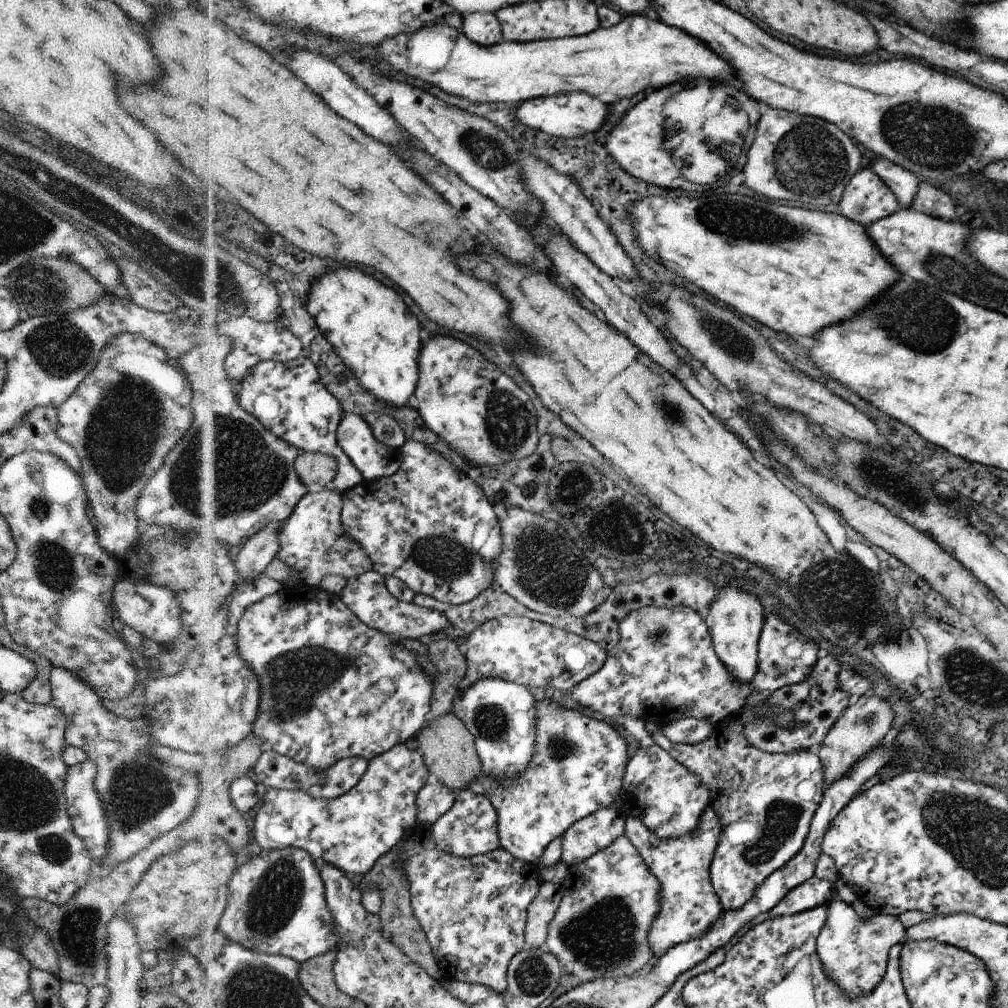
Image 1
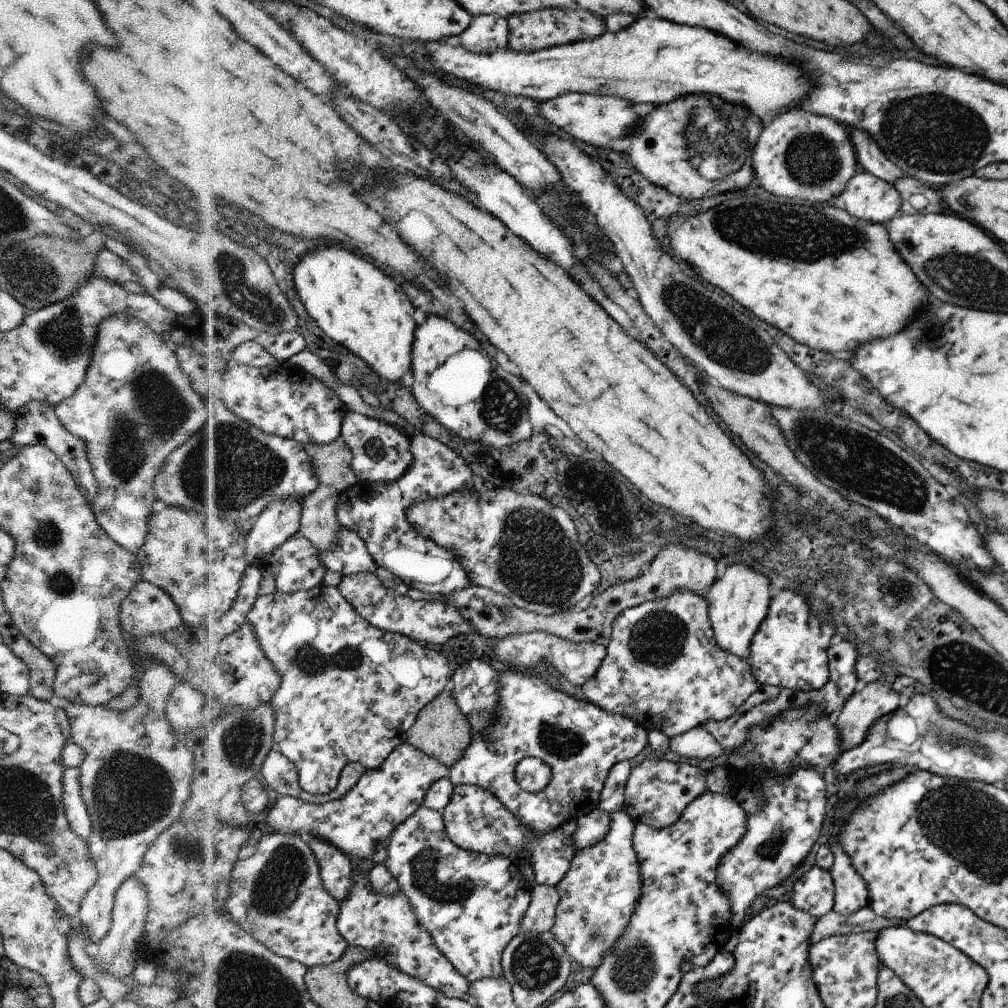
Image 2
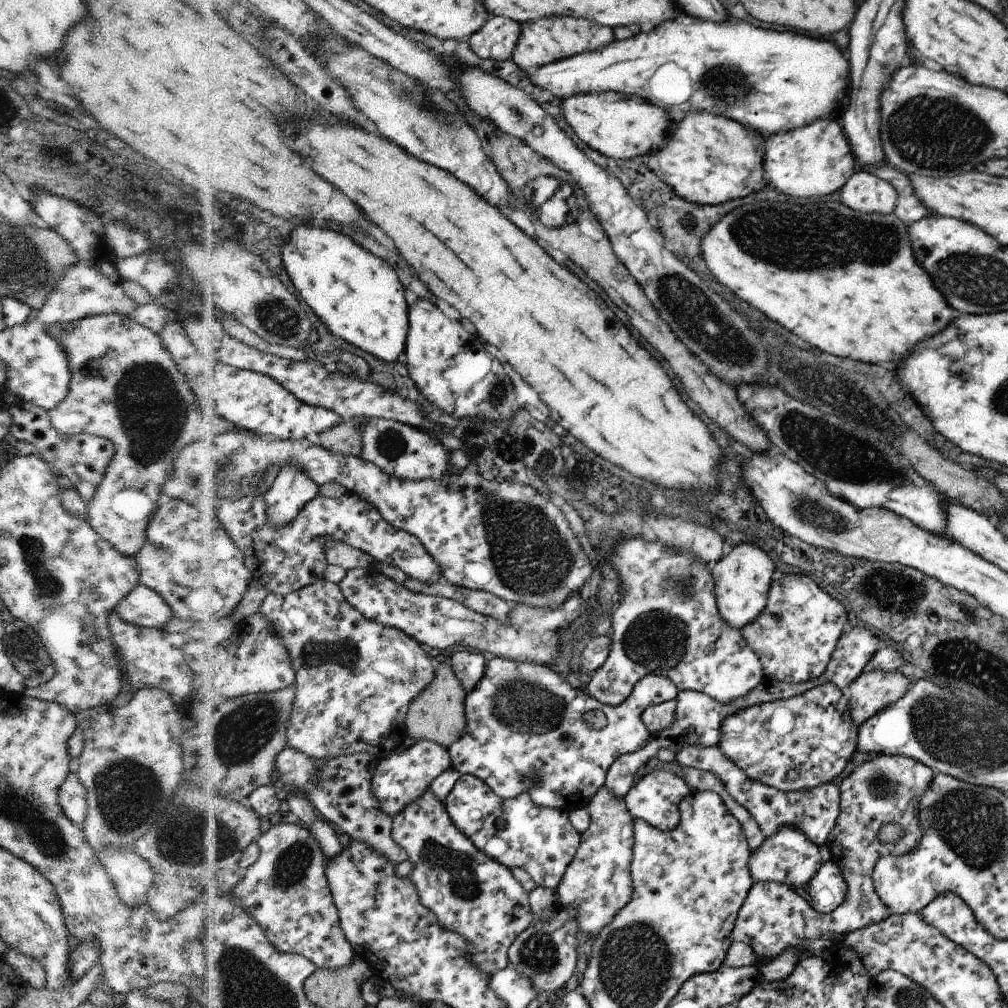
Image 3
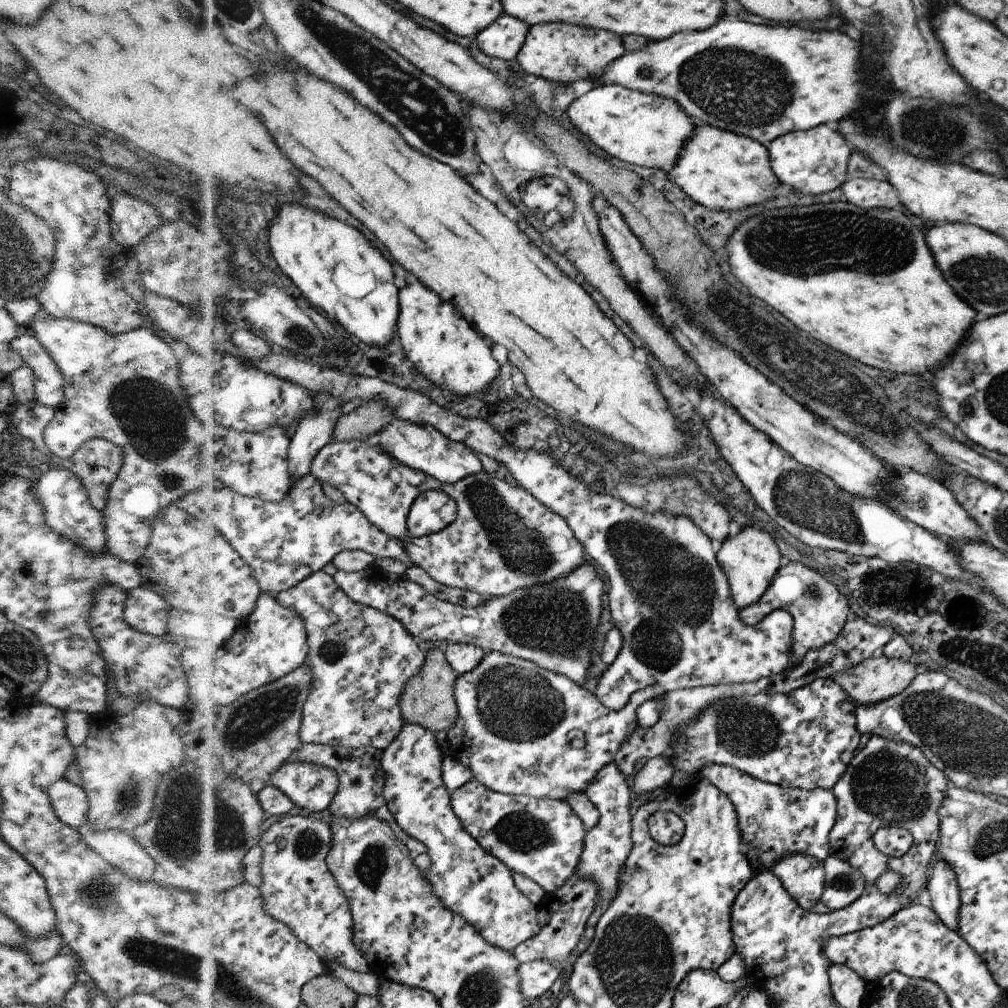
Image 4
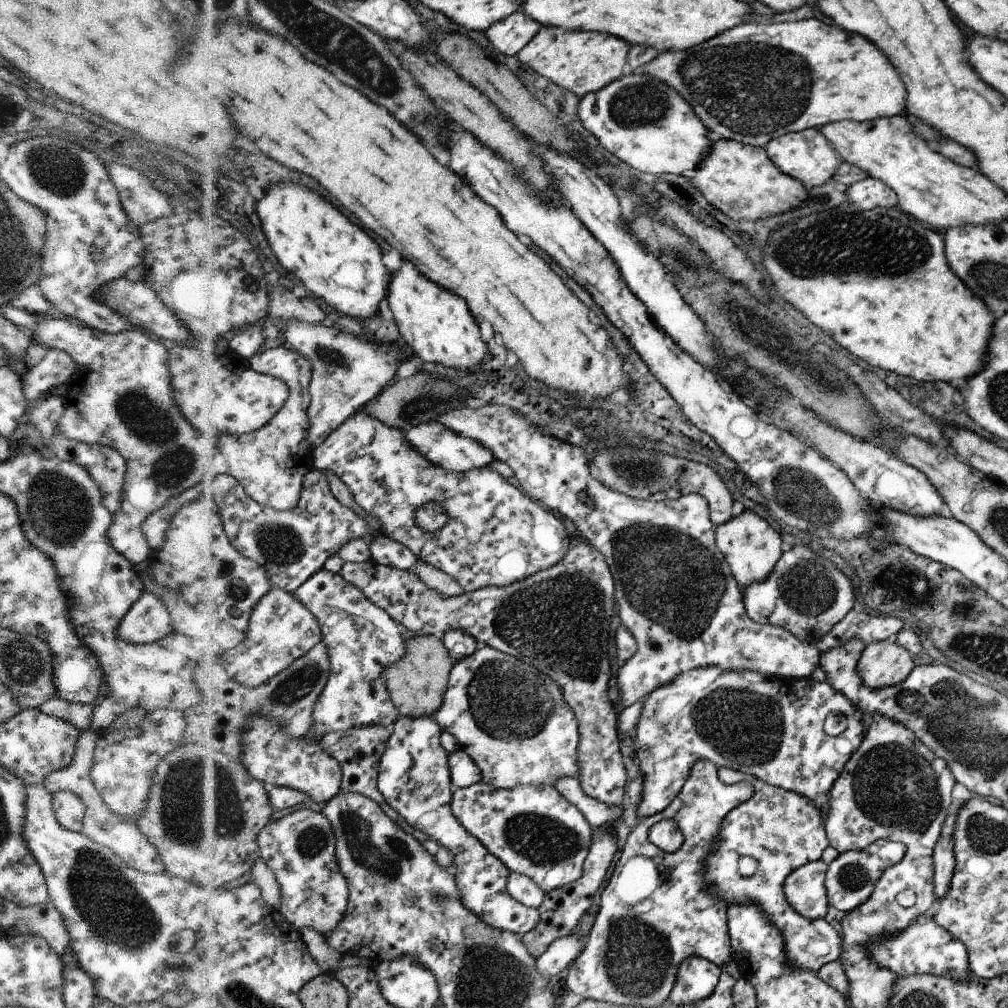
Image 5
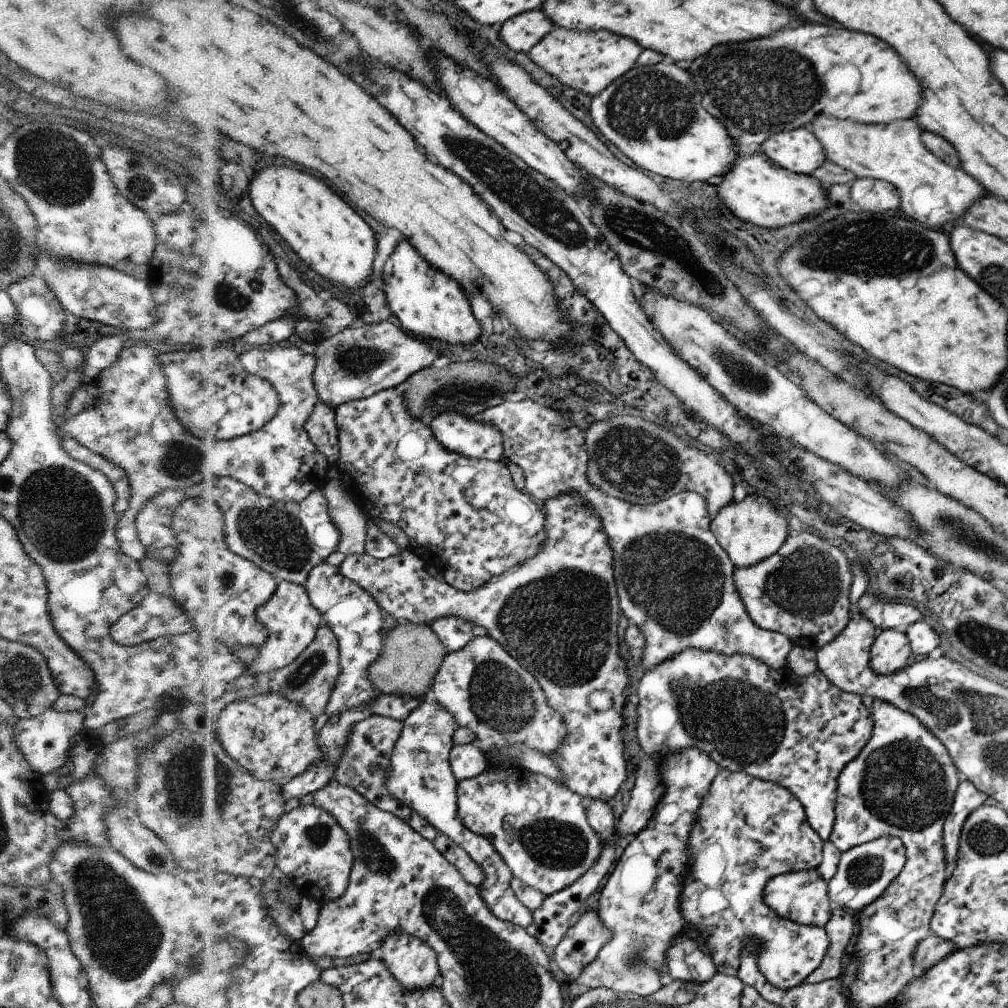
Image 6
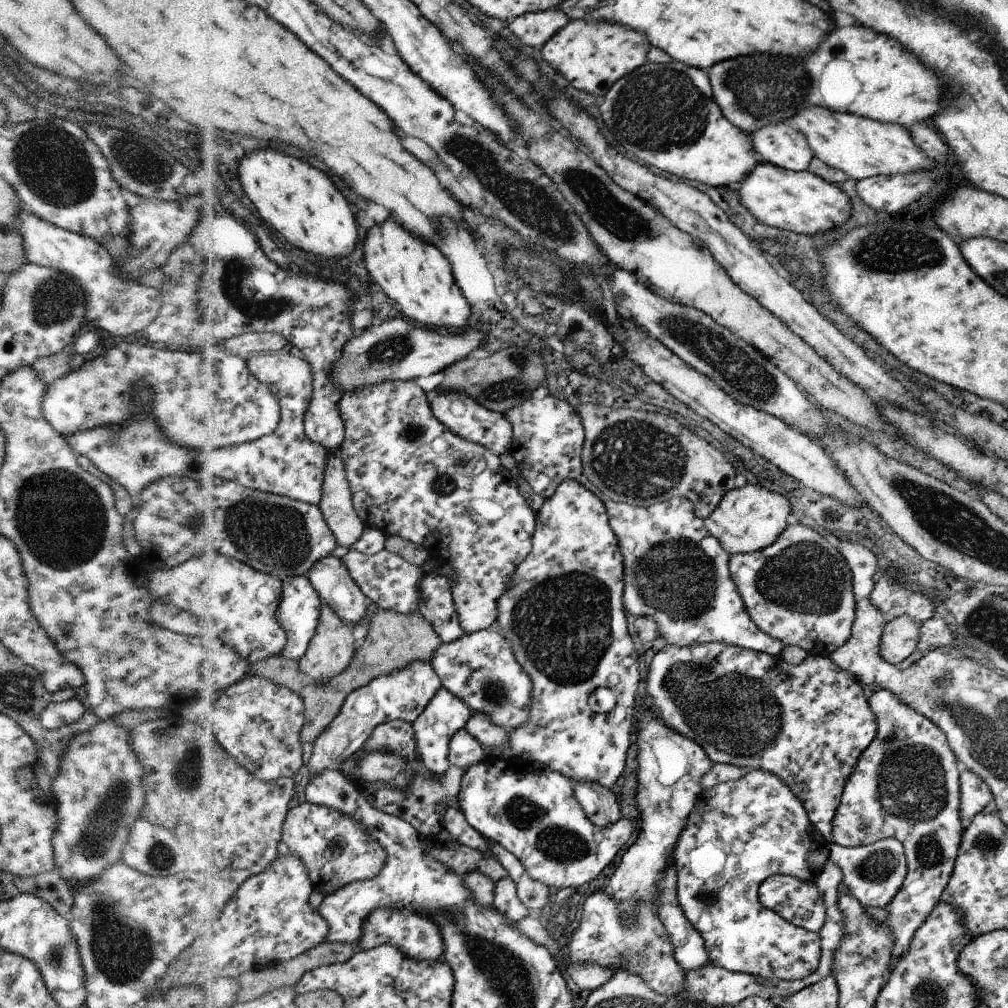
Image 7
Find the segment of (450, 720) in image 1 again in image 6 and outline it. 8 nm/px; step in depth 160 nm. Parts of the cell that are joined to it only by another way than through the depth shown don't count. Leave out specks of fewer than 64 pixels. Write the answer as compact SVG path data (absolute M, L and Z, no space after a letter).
M399 622L386 634L386 647L379 662L371 668L371 680L380 693L386 695L410 695L416 698L433 696L432 688L438 678L439 670L450 653L432 624Z

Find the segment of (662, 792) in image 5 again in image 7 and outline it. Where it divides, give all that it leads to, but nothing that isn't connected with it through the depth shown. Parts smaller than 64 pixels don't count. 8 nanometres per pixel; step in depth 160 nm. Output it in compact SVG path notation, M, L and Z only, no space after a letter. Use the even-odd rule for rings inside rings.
M721 642L685 647L666 645L653 657L646 676L646 686L646 694L650 698L650 706L653 711L663 717L672 728L697 741L707 751L707 755L711 757L714 764L735 764L750 771L760 769L783 777L806 807L811 823L815 825L827 841L833 842L832 819L840 804L844 785L848 777L854 772L860 755L874 742L874 738L878 734L878 722L875 720L875 713L871 711L871 708L868 708L869 702L866 702L866 696L864 696L862 688L856 684L856 677L851 672L845 671L837 665L830 656L823 657L808 654L800 664L789 665L780 655L772 656L765 652L756 652ZM488 757L466 768L459 784L457 803L467 817L468 824L488 840L501 844L520 860L533 879L542 881L549 887L586 887L608 864L616 861L616 854L626 846L637 827L636 822L630 822L626 818L604 828L592 824L579 800L576 800L574 781L546 765L532 763L522 757Z

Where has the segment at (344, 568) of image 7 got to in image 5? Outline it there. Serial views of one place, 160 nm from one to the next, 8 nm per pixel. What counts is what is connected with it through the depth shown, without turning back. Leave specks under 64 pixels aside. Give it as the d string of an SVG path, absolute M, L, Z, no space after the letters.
M324 568L294 594L320 619L325 634L324 641L331 648L332 674L315 710L312 735L321 740L326 735L348 732L358 727L387 727L396 724L402 714L392 698L386 672L393 664L407 657L410 648L395 617L377 605L363 588L352 584L341 572L334 573Z

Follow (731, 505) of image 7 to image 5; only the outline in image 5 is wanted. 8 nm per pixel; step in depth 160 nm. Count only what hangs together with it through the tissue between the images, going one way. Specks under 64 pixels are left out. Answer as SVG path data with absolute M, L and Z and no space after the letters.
M745 509L740 515L733 516L714 529L716 544L728 561L742 590L746 590L752 583L760 583L767 579L783 556L780 534L766 522L766 519L760 518L749 509Z

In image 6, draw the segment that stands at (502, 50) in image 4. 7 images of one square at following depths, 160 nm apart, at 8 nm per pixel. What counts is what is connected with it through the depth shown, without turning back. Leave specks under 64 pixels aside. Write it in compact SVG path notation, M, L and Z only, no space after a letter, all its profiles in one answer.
M543 8L520 13L499 26L501 44L527 53L556 26Z

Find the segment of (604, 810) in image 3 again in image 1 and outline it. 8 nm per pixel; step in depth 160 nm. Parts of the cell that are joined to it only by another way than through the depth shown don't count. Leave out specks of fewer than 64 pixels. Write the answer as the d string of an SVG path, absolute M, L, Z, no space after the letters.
M625 834L620 835L610 847L570 866L561 886L563 895L559 907L550 921L541 949L555 954L564 972L578 976L584 983L594 979L629 977L644 968L647 962L654 963L654 950L649 946L648 936L659 909L659 888L659 880L647 867L642 854Z

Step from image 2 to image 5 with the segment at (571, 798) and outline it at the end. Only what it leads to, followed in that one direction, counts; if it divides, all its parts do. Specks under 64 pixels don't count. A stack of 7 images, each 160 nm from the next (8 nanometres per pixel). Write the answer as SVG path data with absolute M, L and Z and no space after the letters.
M485 645L468 658L455 661L452 667L451 683L449 684L443 707L434 716L443 725L445 731L451 732L458 739L459 748L467 752L480 767L481 780L485 783L493 784L499 789L513 789L520 785L554 785L560 779L576 777L580 772L580 764L578 764L579 721L575 716L574 710L568 706L561 688L551 677L536 667L528 665L527 662L523 663L519 658L507 655L491 646Z

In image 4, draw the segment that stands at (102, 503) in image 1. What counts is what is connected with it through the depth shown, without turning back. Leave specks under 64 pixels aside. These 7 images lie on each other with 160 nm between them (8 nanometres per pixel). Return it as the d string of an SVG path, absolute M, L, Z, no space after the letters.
M43 314L34 318L29 324L29 331L32 336L36 337L45 351L52 357L56 366L61 370L65 380L65 395L62 404L59 404L56 414L49 420L43 432L46 446L60 458L67 459L74 451L90 439L106 439L123 448L123 465L120 469L117 479L110 485L108 491L108 500L106 508L102 511L105 520L105 535L107 536L107 550L110 554L117 556L120 560L128 561L136 564L144 551L148 548L151 539L151 530L153 522L168 508L185 494L192 492L200 487L205 487L210 483L213 487L220 480L230 488L235 488L236 492L242 493L249 497L260 497L264 501L274 501L281 503L287 499L293 489L293 474L291 473L291 444L293 441L293 431L288 428L276 425L267 431L259 433L242 432L236 429L226 428L221 424L211 422L200 424L192 409L179 381L179 356L178 350L164 342L160 337L152 334L152 331L145 328L138 328L130 332L113 335L106 332L103 328L90 323L79 321L76 319L67 319L66 317L53 317L52 315Z

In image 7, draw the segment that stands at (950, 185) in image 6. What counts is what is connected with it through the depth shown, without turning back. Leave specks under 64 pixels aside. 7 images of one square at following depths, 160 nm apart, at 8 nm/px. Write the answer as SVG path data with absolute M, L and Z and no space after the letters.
M818 105L791 116L786 123L807 137L814 158L819 158L832 168L840 169L855 181L878 175L923 171L924 167L932 167L935 171L938 167L912 140L910 132L899 124L877 121L854 113L841 113Z

